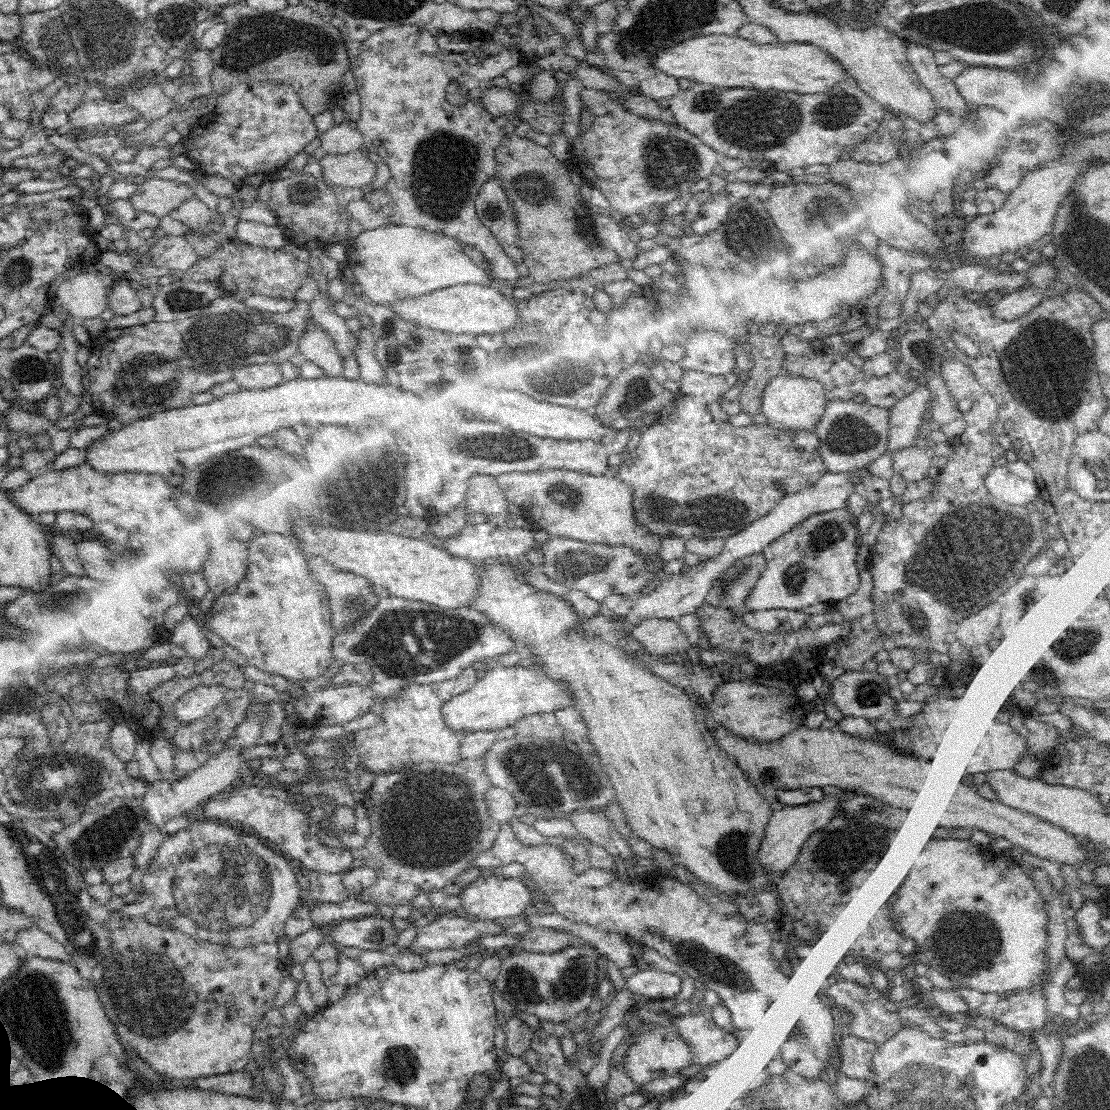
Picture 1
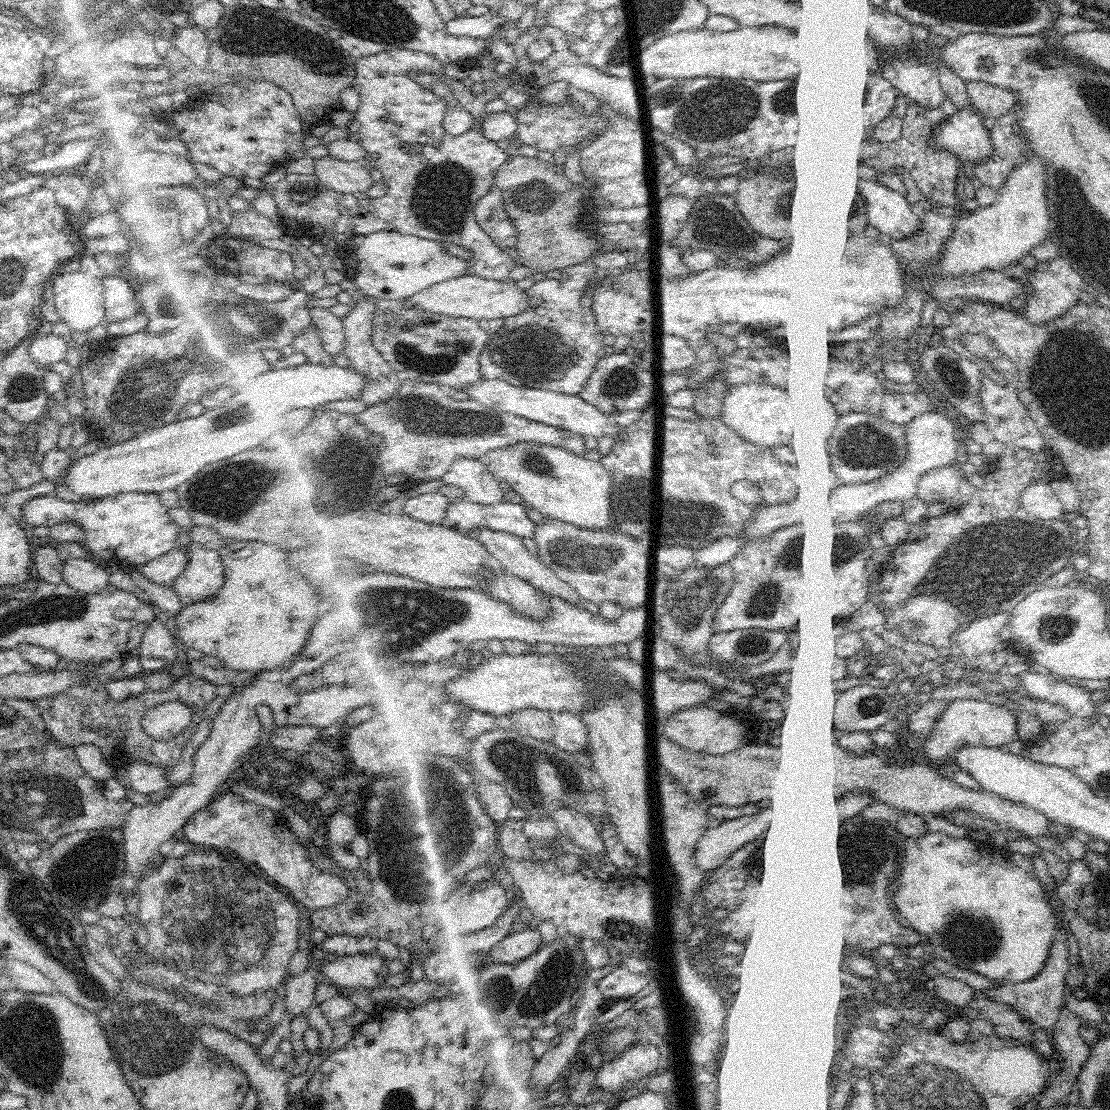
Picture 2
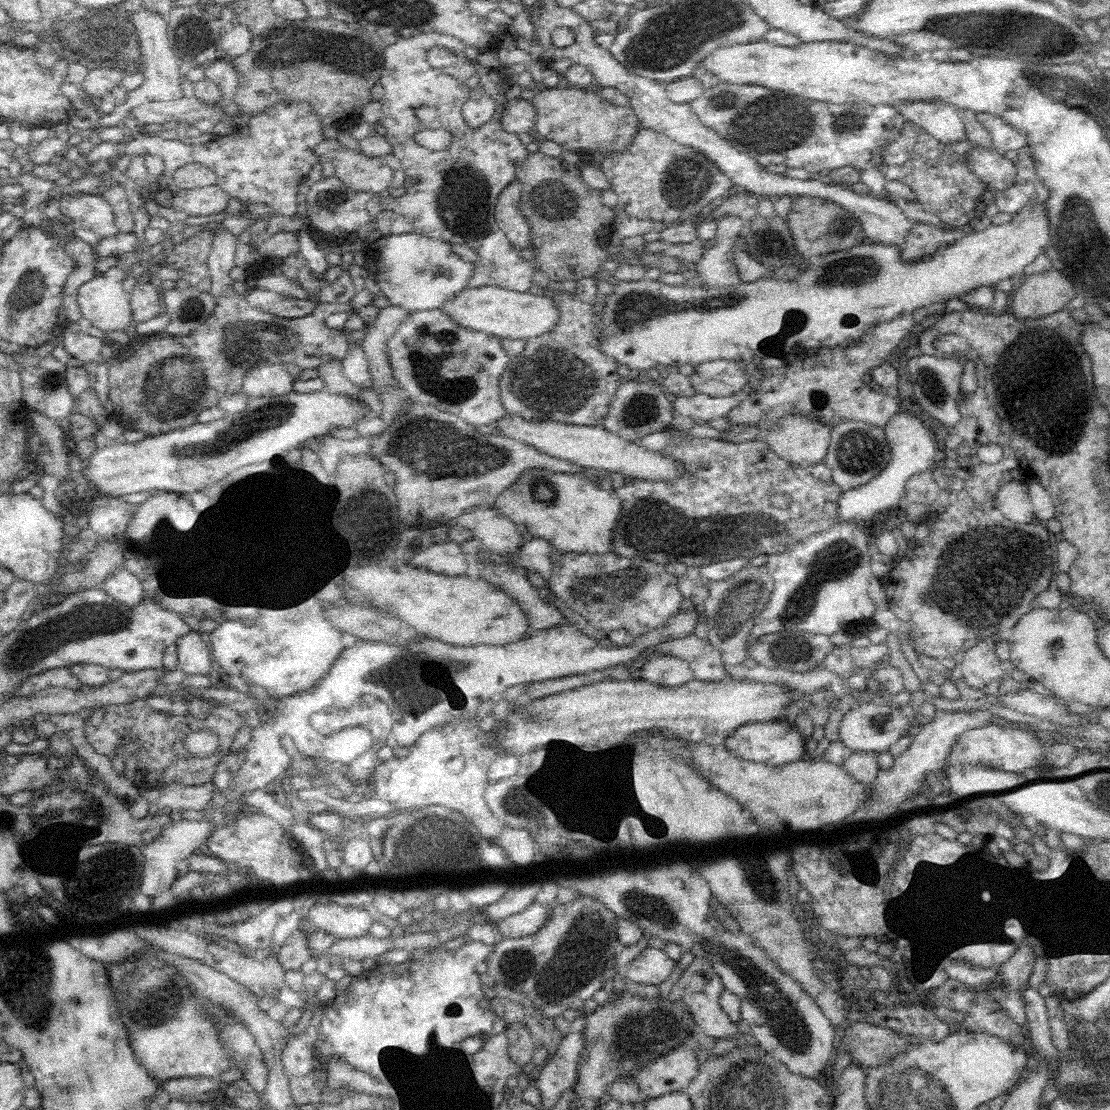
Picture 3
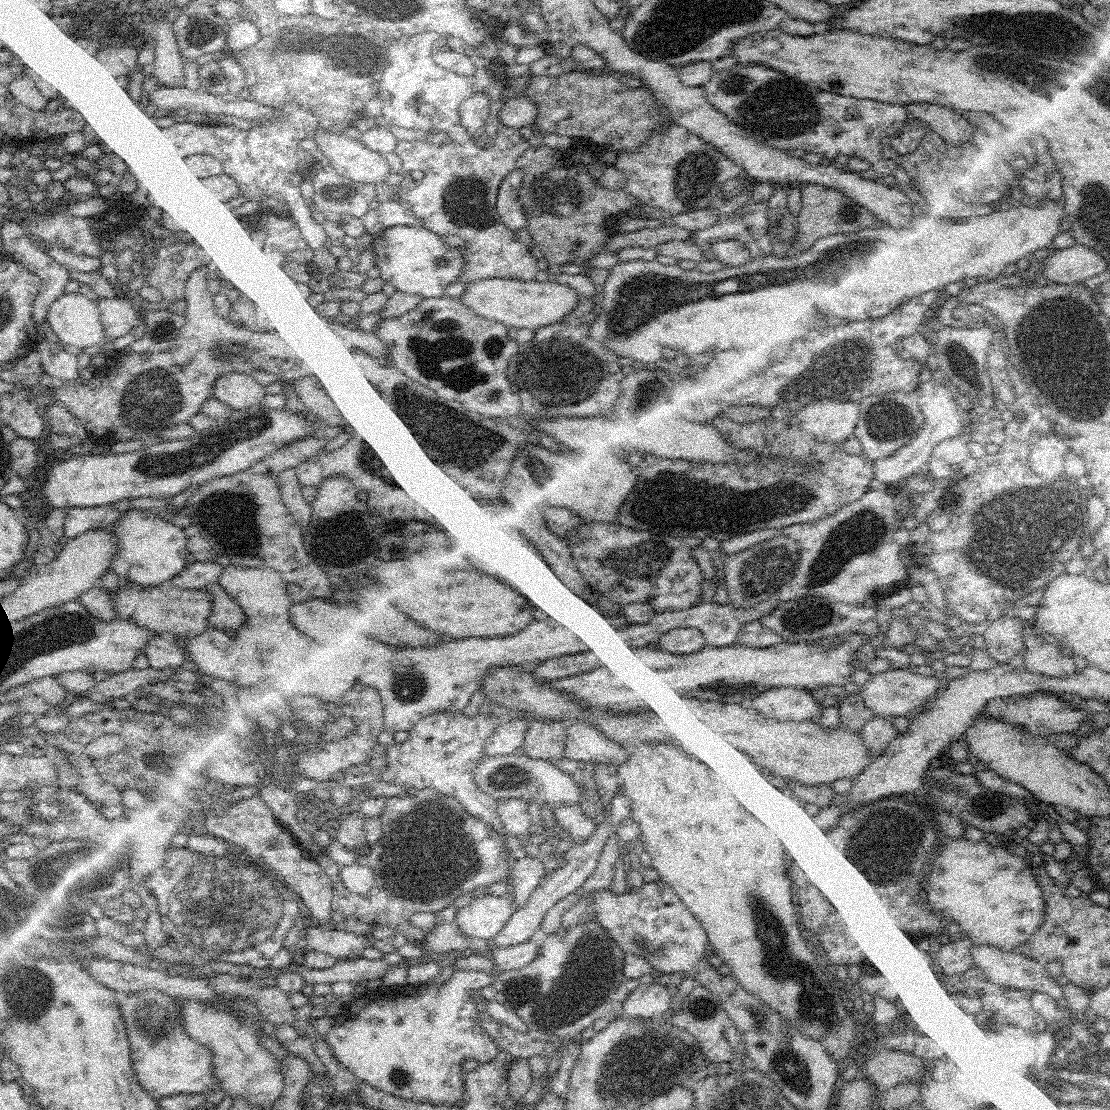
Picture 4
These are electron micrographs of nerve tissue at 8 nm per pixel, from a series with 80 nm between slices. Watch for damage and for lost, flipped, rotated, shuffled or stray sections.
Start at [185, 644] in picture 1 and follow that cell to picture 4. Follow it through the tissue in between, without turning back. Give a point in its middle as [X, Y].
[163, 653]

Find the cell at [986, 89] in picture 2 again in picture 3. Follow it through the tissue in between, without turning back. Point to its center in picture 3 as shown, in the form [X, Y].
[1006, 136]

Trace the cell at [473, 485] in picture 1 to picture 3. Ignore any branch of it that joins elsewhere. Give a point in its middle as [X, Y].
[487, 524]

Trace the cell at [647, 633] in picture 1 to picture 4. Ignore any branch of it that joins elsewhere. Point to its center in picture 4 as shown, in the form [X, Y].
[681, 641]

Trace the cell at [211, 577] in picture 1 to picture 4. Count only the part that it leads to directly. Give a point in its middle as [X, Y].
[226, 616]

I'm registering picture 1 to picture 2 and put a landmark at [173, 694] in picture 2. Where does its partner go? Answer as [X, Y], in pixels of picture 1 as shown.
[202, 683]

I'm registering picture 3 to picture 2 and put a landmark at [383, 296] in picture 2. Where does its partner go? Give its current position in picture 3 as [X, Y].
[404, 309]

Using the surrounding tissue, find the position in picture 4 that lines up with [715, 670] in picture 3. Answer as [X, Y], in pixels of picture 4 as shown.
[730, 638]

